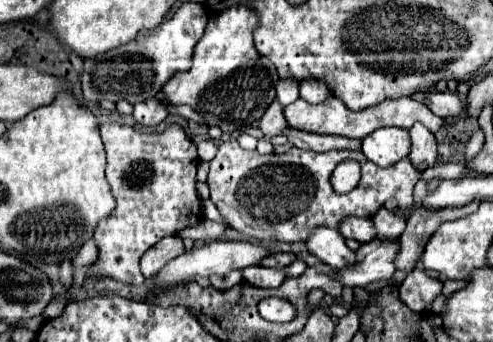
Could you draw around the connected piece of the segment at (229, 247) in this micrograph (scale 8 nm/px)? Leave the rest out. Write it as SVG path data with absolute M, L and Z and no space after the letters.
M217 239L217 241L211 241L203 247L195 247L191 251L185 251L181 253L179 257L175 257L173 261L169 261L153 279L157 283L157 287L169 287L169 285L175 285L179 281L187 283L187 281L193 281L197 275L201 277L211 277L211 275L227 275L229 271L235 271L235 269L245 269L245 267L255 267L261 263L261 259L273 255L271 249L263 247L261 243L249 243L249 241L223 241L223 239Z

